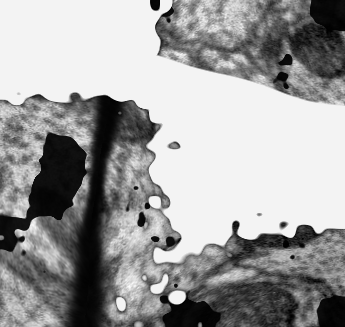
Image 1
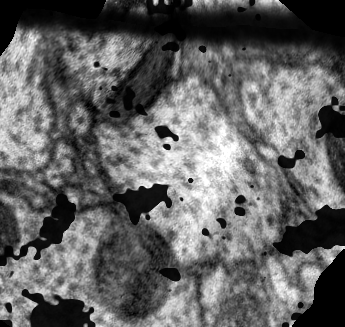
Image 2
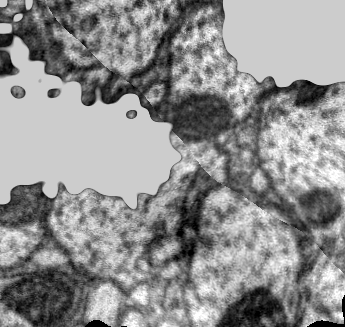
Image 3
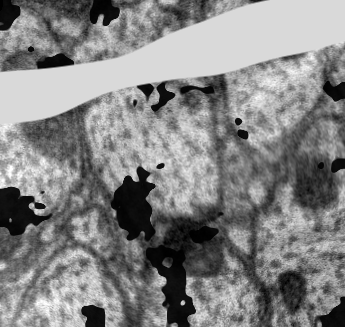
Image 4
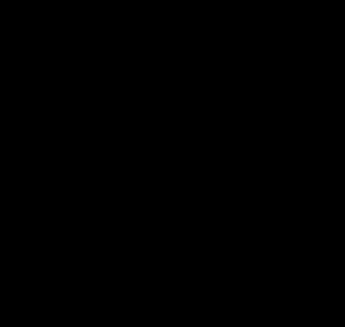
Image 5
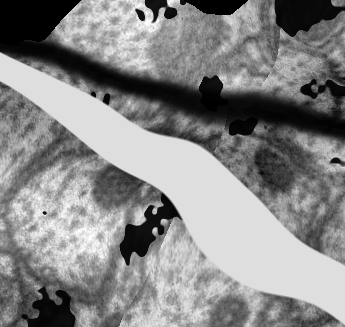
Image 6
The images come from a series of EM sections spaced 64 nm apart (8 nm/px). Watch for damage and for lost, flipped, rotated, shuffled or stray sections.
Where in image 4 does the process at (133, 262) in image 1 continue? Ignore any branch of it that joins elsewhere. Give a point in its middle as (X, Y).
(141, 122)

